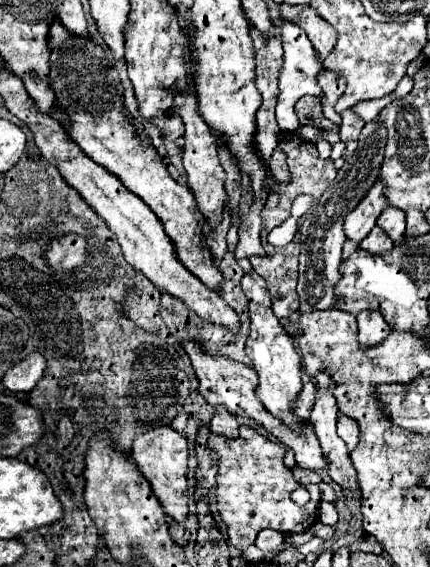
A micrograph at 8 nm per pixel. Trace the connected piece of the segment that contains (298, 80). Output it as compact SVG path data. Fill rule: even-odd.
M282 21L282 45L284 45L284 63L280 69L280 95L278 95L278 105L276 105L276 119L282 131L294 133L300 126L298 117L294 112L294 103L302 97L302 95L316 95L320 93L320 87L316 83L318 73L322 71L322 63L318 61L318 55L312 47L312 43L308 41L308 37L304 35L304 31L300 31L300 27L294 27L288 21Z

